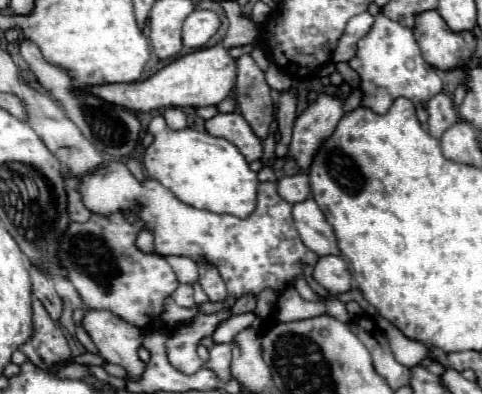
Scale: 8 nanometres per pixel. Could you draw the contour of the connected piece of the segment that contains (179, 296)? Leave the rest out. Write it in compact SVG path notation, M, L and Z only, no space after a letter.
M179 285L177 291L175 291L171 297L173 297L173 301L175 301L177 305L181 305L181 307L193 307L193 305L195 305L191 285Z

